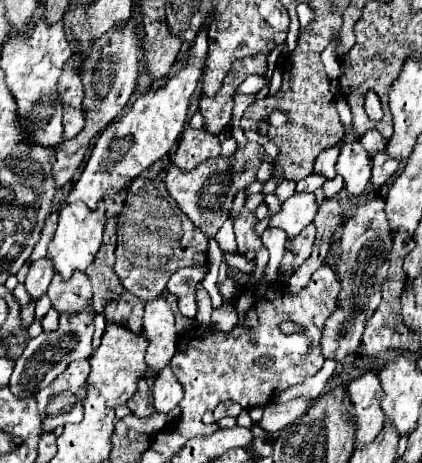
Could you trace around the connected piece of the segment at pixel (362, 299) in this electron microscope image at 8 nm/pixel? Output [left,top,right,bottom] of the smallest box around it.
[321,197,391,361]

